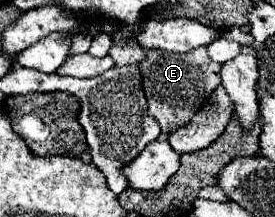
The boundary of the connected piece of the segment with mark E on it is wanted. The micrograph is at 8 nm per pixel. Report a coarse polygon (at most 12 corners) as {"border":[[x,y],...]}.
{"border":[[131,37],[107,55],[139,67],[167,135],[221,85],[205,47],[167,53]]}

